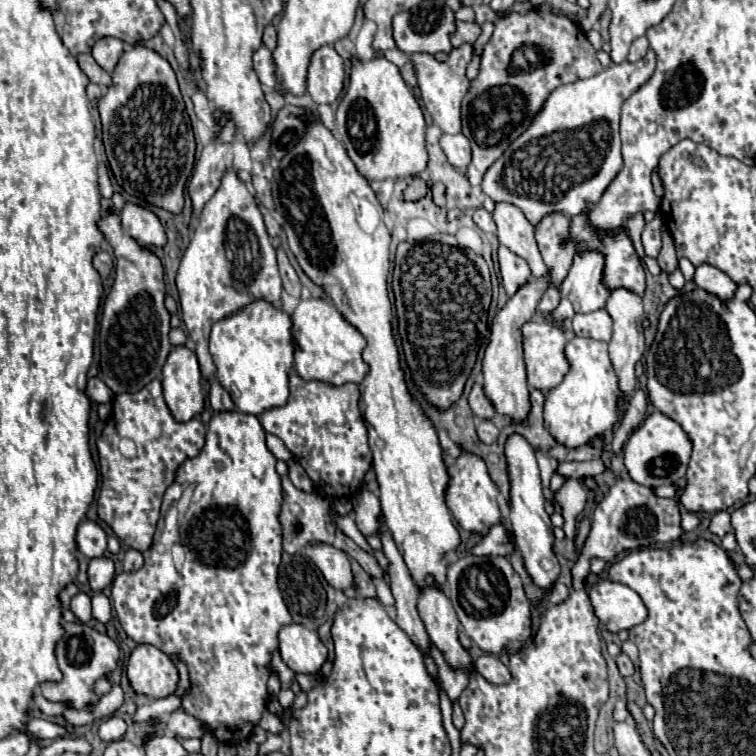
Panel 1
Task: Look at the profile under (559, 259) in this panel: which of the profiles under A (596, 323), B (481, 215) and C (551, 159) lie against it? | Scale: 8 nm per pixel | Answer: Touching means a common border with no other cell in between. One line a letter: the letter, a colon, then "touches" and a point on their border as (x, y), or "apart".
A: apart
B: apart
C: touches (550, 215)

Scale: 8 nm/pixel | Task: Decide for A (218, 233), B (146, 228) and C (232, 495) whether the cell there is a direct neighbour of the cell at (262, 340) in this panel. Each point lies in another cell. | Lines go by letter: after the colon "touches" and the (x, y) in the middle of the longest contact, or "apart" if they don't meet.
A: touches (230, 316)
B: apart
C: touches (247, 413)

